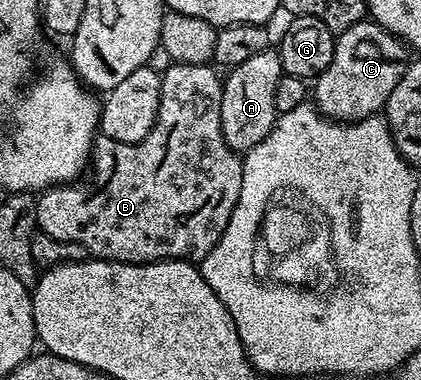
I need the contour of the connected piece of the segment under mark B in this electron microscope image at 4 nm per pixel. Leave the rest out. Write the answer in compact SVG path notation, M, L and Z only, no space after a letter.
M173 63L167 64L168 68L163 68L160 77L160 108L158 109L158 117L154 121L154 125L150 129L150 133L146 133L146 137L142 141L137 143L119 143L114 141L110 137L106 137L102 134L97 134L95 143L92 144L92 158L83 174L83 176L71 183L61 183L59 187L50 187L39 192L36 201L36 225L37 228L43 234L50 237L58 237L58 241L70 241L71 243L77 243L78 245L86 245L89 256L97 259L109 259L111 263L156 263L159 259L183 259L185 261L199 261L205 259L209 253L214 249L214 245L218 245L218 241L222 237L222 233L226 229L226 225L230 221L230 213L234 213L234 205L238 201L238 193L242 193L242 169L244 168L243 158L237 152L233 151L229 147L226 137L222 133L222 117L220 116L220 92L218 88L221 86L221 76L218 74L215 66L199 63L198 65L190 65L189 63Z

